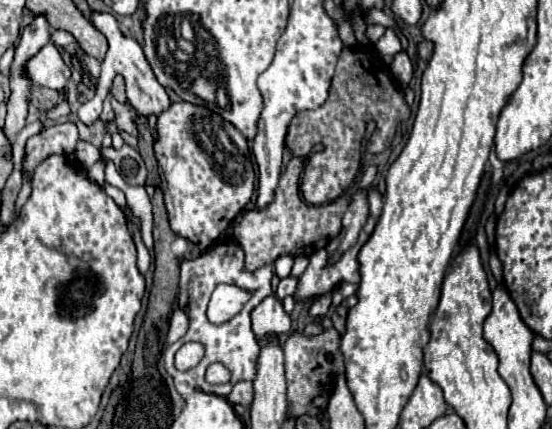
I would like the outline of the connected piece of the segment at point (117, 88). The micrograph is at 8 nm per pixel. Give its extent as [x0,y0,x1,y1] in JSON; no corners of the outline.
[112,75,127,103]

